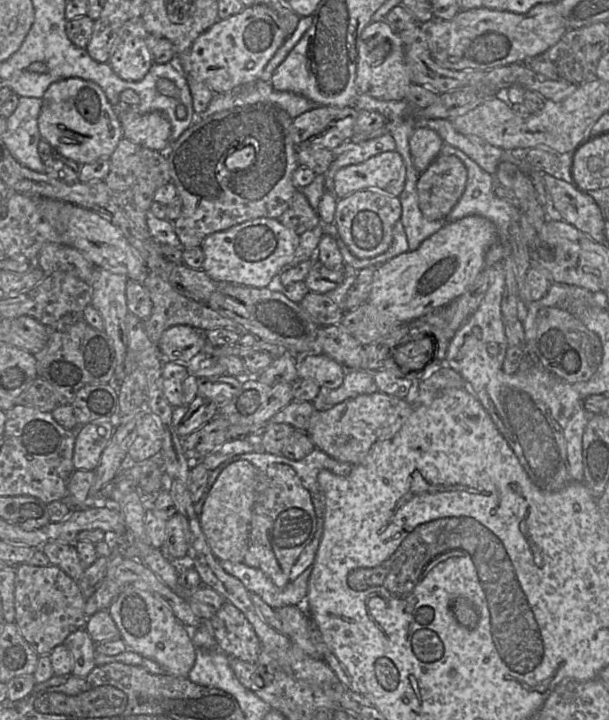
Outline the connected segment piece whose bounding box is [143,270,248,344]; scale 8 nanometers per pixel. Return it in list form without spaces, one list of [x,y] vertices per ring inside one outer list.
[[[147,270],[147,278],[143,282],[149,293],[152,301],[152,312],[151,315],[143,320],[143,326],[148,338],[155,344],[158,341],[162,333],[168,328],[176,325],[187,325],[200,332],[205,332],[215,328],[226,328],[237,332],[239,335],[248,333],[241,325],[237,322],[224,317],[216,311],[209,308],[205,303],[194,301],[190,298],[179,293],[167,280],[162,278],[160,275],[157,276],[157,288],[153,288],[151,282],[151,272]]]

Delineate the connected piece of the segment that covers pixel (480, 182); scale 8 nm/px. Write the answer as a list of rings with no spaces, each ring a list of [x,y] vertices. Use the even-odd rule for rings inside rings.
[[[444,144],[441,149],[441,155],[455,155],[466,166],[468,178],[465,191],[463,192],[460,200],[454,206],[452,211],[447,216],[447,221],[459,220],[469,215],[479,215],[492,221],[498,231],[499,237],[503,237],[504,248],[510,248],[508,239],[511,237],[514,224],[520,222],[520,212],[509,201],[499,198],[494,193],[494,176],[483,170],[475,161],[469,158],[461,150],[454,148],[450,145]]]

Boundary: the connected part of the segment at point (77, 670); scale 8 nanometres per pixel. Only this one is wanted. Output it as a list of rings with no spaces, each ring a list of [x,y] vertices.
[[[81,629],[69,634],[63,644],[73,656],[72,675],[86,677],[96,667],[96,643],[85,629]]]

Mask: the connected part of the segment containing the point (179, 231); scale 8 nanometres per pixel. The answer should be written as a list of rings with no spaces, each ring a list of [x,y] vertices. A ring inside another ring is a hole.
[[[259,102],[235,107],[201,118],[179,138],[171,141],[167,151],[170,167],[170,180],[177,188],[182,201],[180,216],[173,221],[174,229],[183,249],[200,247],[203,240],[219,231],[255,218],[279,218],[289,206],[297,188],[292,177],[300,166],[298,150],[293,140],[293,118],[274,103]],[[246,146],[256,148],[255,161],[246,169],[230,171],[225,166],[226,158]]]

